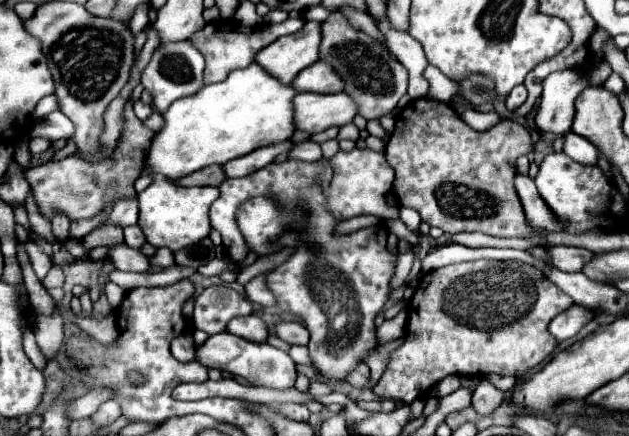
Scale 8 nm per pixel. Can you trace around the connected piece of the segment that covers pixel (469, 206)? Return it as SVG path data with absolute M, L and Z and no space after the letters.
M422 97L422 99L416 99L412 101L398 117L396 117L396 127L394 127L394 133L390 137L390 141L386 143L386 159L388 163L392 165L392 169L396 171L396 179L394 179L394 189L396 189L396 195L398 195L398 203L402 207L412 207L420 213L422 221L426 221L430 227L440 227L442 231L454 235L454 233L460 233L460 231L480 231L480 233L486 233L486 235L494 235L494 237L530 237L534 235L534 227L530 225L530 221L526 221L526 215L524 215L524 209L522 209L522 203L520 203L520 197L514 189L514 163L520 155L528 155L532 151L532 139L530 139L530 133L524 125L516 123L516 121L510 121L510 119L502 119L498 121L494 127L490 127L488 131L474 131L472 127L468 127L466 123L462 123L462 119L456 115L456 111L448 105L448 103L440 103L440 101L434 101L434 99L428 99L428 97Z

